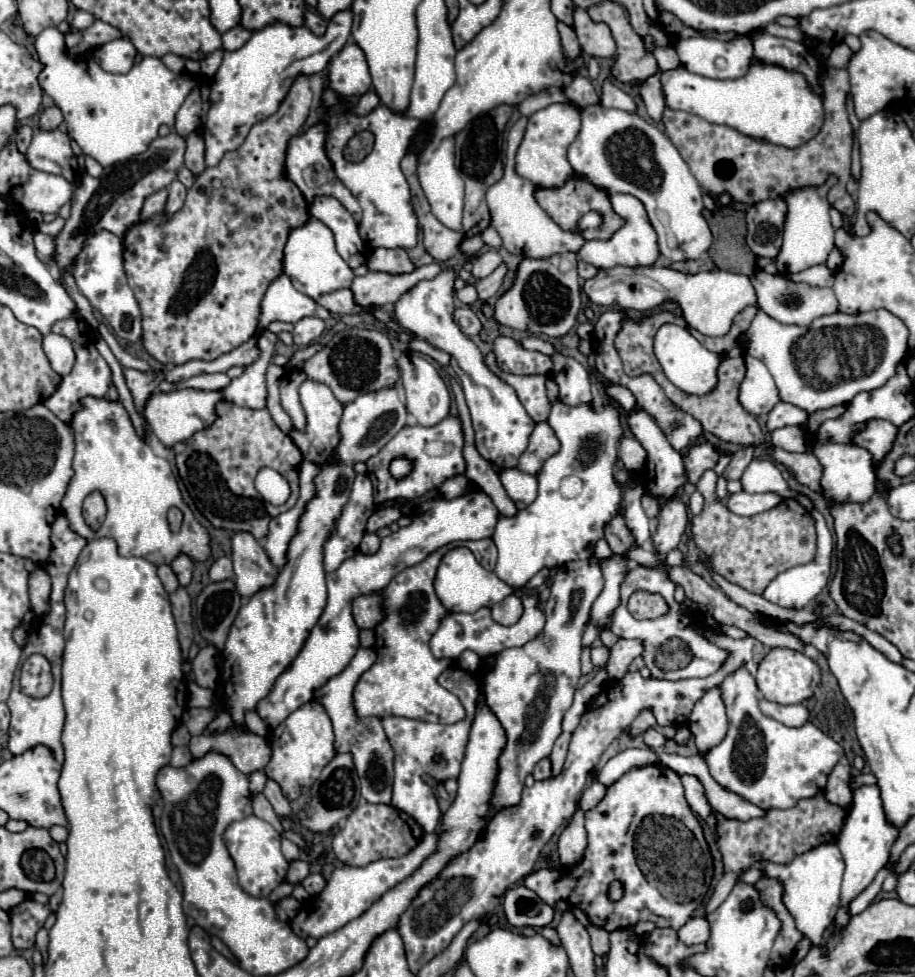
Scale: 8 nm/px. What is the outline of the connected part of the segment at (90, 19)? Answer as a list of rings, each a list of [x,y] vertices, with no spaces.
[[[78,10],[76,16],[74,16],[74,20],[72,20],[72,26],[74,26],[74,30],[86,30],[88,26],[94,24],[94,20],[96,20],[96,18],[94,18],[90,12]]]

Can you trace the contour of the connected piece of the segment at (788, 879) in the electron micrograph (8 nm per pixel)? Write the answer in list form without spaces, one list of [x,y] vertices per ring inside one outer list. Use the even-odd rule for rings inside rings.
[[[832,842],[816,846],[814,850],[808,850],[806,854],[800,854],[798,858],[794,858],[788,864],[774,864],[774,862],[758,862],[758,866],[762,868],[762,874],[766,878],[774,878],[778,882],[782,882],[782,902],[788,908],[788,912],[792,914],[796,928],[814,944],[818,946],[822,942],[822,934],[824,930],[830,926],[836,910],[838,910],[838,902],[840,902],[840,882],[842,882],[842,874],[844,874],[844,862],[842,862],[842,854],[838,850],[838,846],[834,846]]]

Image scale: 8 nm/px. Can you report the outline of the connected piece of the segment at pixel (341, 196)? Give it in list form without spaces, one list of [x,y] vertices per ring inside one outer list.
[[[324,122],[318,124],[318,126],[314,126],[314,128],[310,128],[310,130],[306,130],[304,134],[294,136],[290,140],[288,152],[286,152],[286,172],[288,172],[288,178],[302,190],[302,194],[304,194],[304,198],[308,202],[312,202],[312,198],[320,196],[320,194],[338,198],[346,206],[346,210],[354,216],[354,220],[358,222],[362,218],[360,204],[350,194],[350,190],[336,178],[336,174],[332,170],[332,164],[330,164],[330,160],[324,154],[324,140],[326,140],[326,126],[324,126]]]

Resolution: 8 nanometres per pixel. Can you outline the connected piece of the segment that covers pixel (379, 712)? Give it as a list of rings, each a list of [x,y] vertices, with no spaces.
[[[492,538],[454,542],[452,546],[440,546],[426,556],[420,564],[408,566],[398,572],[392,582],[384,588],[384,608],[386,618],[376,628],[376,652],[378,658],[366,674],[358,680],[354,688],[354,712],[358,716],[404,716],[416,720],[428,720],[438,724],[454,724],[464,718],[464,706],[460,700],[438,684],[438,676],[450,666],[450,660],[438,660],[430,652],[430,638],[438,630],[440,620],[448,614],[440,604],[434,592],[434,576],[440,558],[456,546],[466,546],[472,550],[476,560],[486,568],[494,570],[496,566],[496,546]]]

